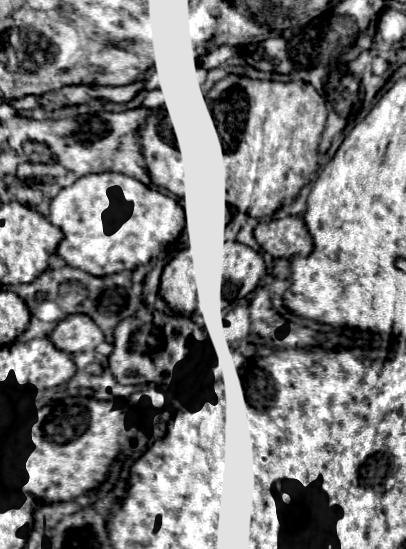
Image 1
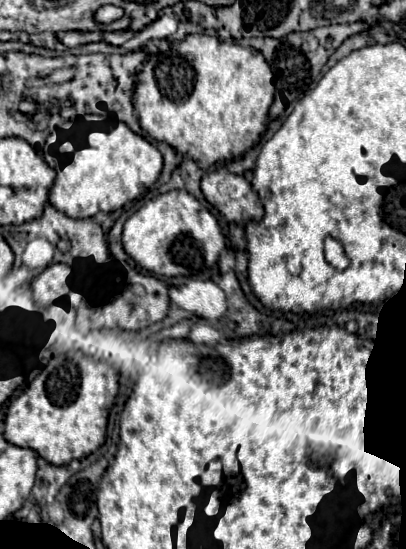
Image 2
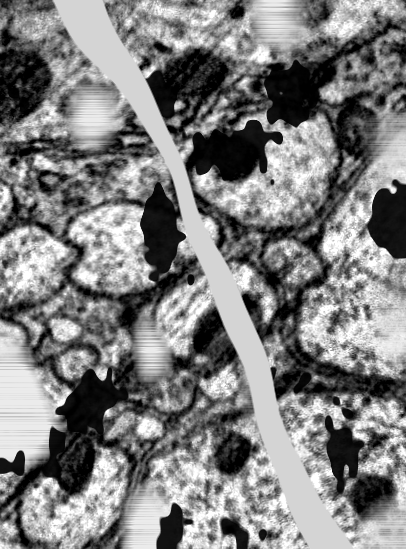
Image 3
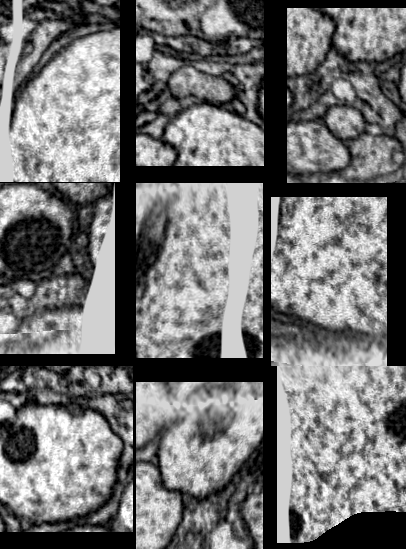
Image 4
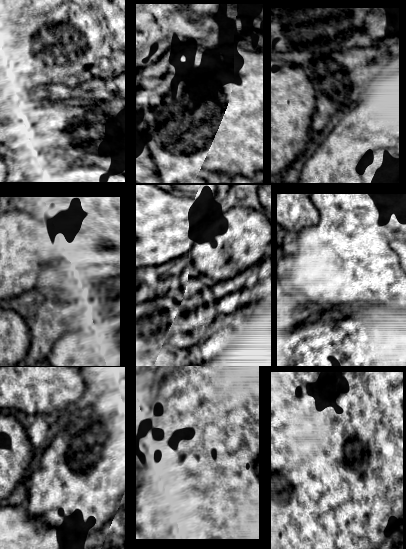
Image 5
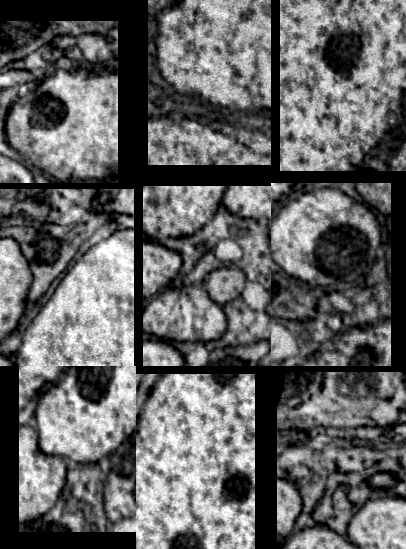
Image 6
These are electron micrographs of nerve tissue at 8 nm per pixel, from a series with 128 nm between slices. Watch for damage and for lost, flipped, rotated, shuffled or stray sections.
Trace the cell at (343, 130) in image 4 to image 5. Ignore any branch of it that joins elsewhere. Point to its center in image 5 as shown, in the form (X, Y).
(75, 357)

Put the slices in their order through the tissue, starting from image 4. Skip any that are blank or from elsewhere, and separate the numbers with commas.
4, 6, 3, 2, 1, 5

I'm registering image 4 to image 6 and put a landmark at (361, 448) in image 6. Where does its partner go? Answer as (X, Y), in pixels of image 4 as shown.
(181, 51)

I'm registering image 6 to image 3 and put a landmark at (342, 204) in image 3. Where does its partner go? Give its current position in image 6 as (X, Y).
(41, 314)

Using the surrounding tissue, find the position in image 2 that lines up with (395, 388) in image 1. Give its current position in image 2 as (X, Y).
(324, 357)

